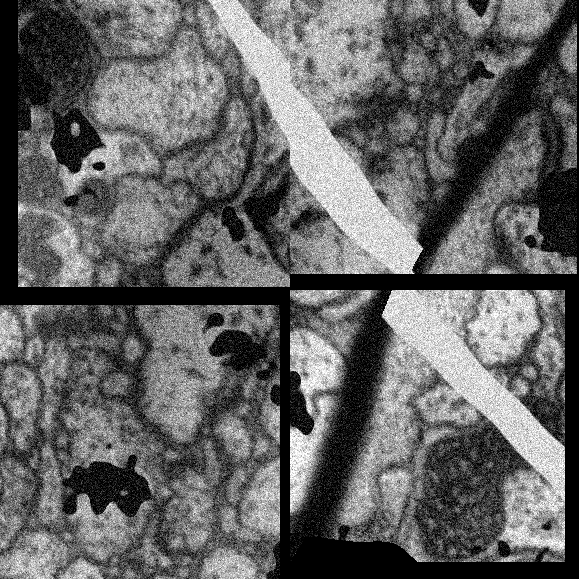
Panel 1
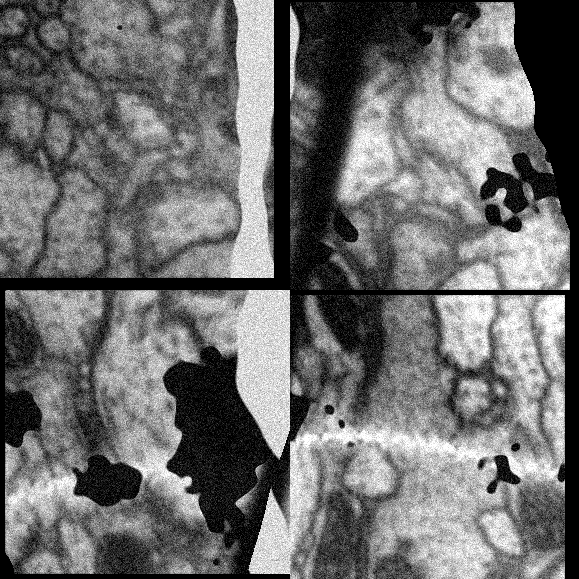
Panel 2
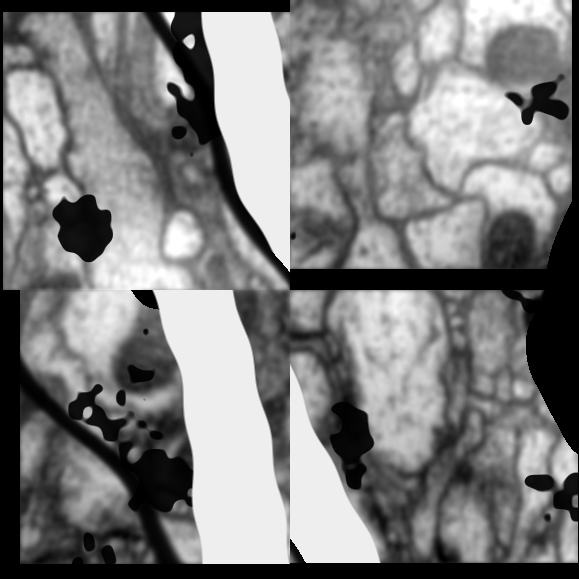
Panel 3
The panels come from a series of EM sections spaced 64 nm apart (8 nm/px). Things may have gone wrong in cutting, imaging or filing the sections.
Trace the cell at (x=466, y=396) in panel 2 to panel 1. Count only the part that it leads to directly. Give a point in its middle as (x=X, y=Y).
(x=450, y=404)

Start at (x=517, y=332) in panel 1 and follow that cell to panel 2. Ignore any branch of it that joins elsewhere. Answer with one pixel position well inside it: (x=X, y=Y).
(x=464, y=300)

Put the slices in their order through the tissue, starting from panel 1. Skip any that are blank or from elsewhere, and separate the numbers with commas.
1, 3, 2

